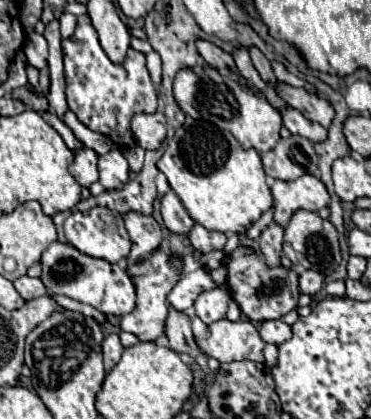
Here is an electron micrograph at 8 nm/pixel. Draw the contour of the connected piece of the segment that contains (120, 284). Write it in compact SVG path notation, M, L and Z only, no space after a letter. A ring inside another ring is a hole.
M53 242L41 256L41 282L51 294L67 296L85 304L91 304L103 314L115 314L123 316L135 308L135 286L131 284L131 278L119 264L111 264L101 258L87 256L79 252L71 244Z

